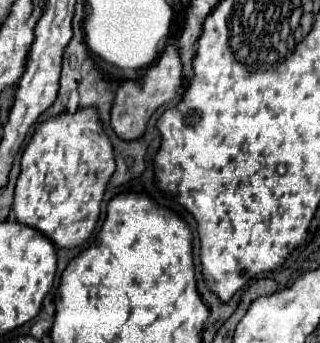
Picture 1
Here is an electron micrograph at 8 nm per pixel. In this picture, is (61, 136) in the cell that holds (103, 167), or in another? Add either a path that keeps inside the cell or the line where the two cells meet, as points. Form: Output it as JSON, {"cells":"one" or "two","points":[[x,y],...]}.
{"cells":"one","points":[[99,163],[86,150]]}

